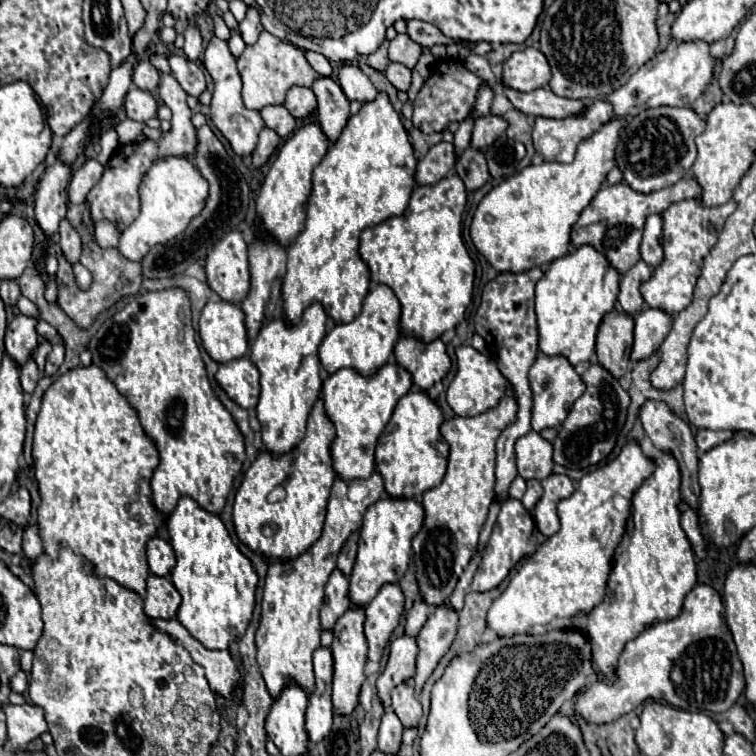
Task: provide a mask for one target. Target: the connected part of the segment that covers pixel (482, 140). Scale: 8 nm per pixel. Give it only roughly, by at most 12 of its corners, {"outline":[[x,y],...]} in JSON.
{"outline":[[495,113],[475,121],[471,147],[485,149],[505,131]]}

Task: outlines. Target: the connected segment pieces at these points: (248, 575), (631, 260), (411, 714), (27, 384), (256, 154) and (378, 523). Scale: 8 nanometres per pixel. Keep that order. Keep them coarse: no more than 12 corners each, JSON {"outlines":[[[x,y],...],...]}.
{"outlines":[[[181,495],[167,519],[177,621],[227,649],[257,573],[221,517]],[[693,175],[647,195],[603,185],[573,225],[619,273],[641,259],[645,219],[699,197]],[[413,679],[391,691],[393,711],[405,729],[421,719],[419,699],[413,697]],[[33,357],[21,365],[21,387],[33,393],[39,381]],[[263,127],[253,151],[253,165],[265,165],[279,145],[279,135]],[[383,497],[367,509],[349,577],[365,607],[397,583],[423,527],[423,505]]]}

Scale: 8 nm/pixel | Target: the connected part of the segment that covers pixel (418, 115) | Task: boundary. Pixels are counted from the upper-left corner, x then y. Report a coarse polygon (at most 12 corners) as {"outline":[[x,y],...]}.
{"outline":[[453,59],[435,63],[413,101],[413,125],[443,131],[467,119],[483,79]]}

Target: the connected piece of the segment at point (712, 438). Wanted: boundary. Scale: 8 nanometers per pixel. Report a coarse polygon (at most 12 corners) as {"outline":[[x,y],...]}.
{"outline":[[709,431],[697,433],[697,449],[705,451],[733,437],[731,431]]}

